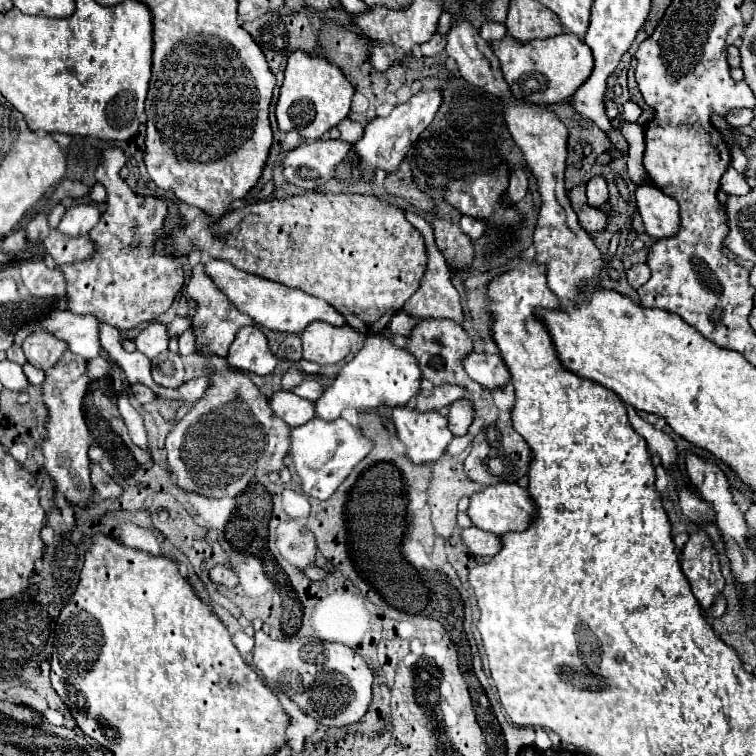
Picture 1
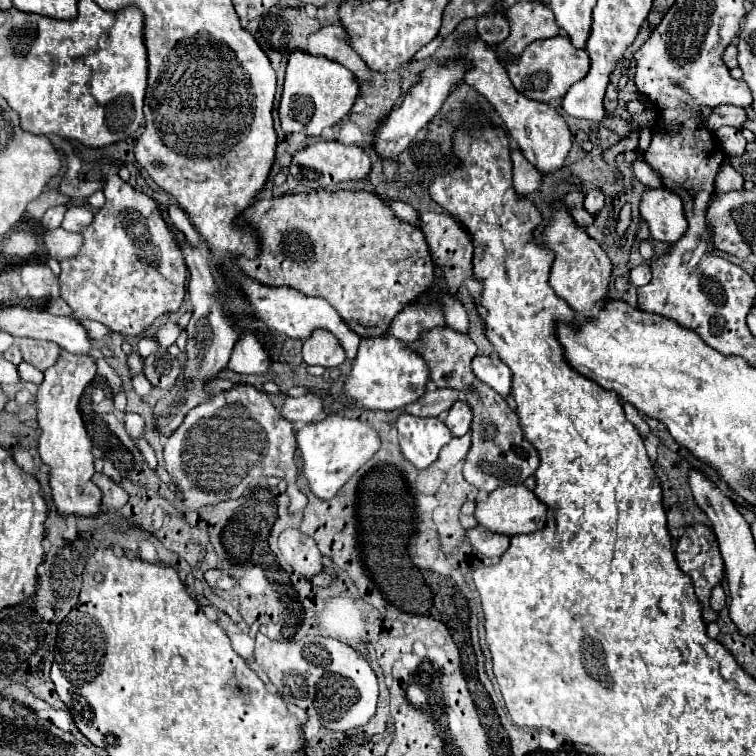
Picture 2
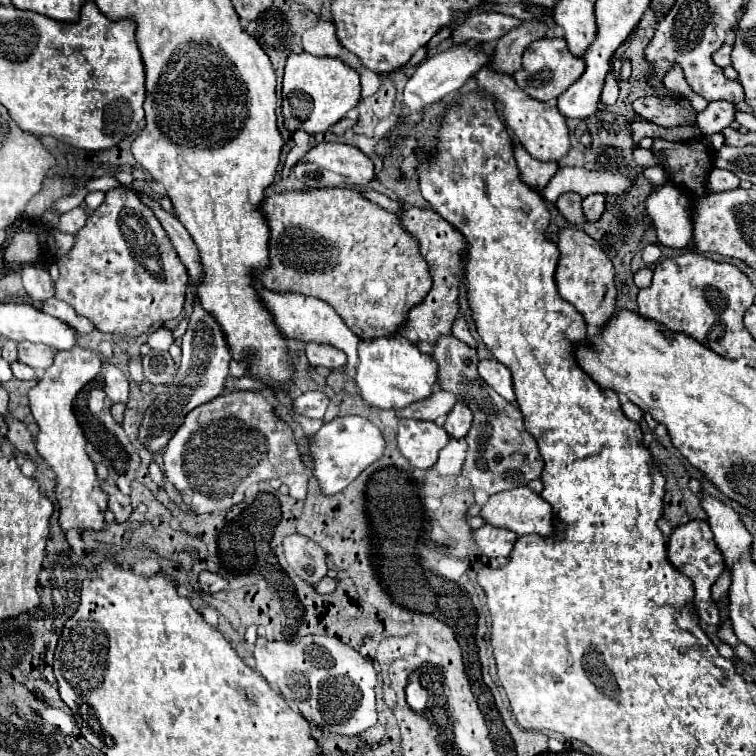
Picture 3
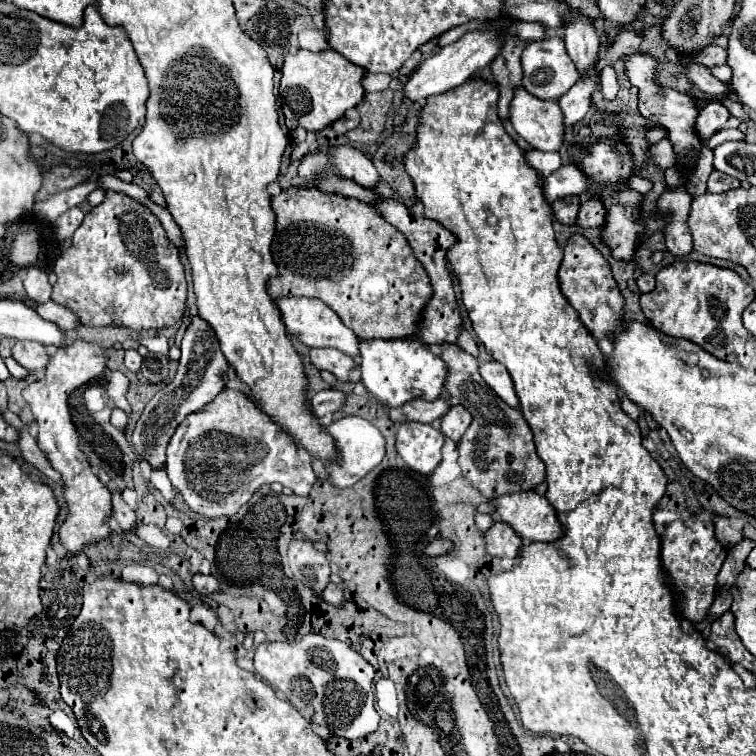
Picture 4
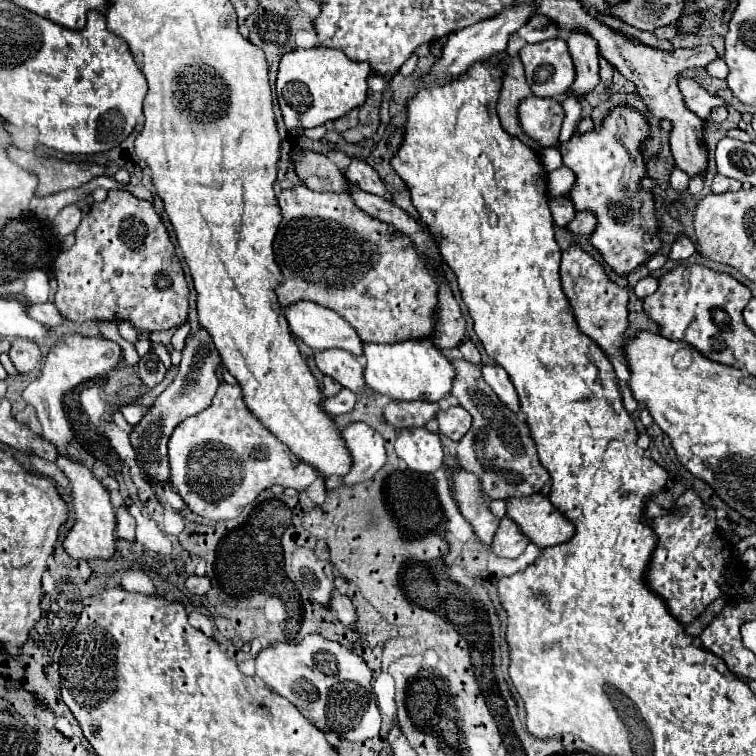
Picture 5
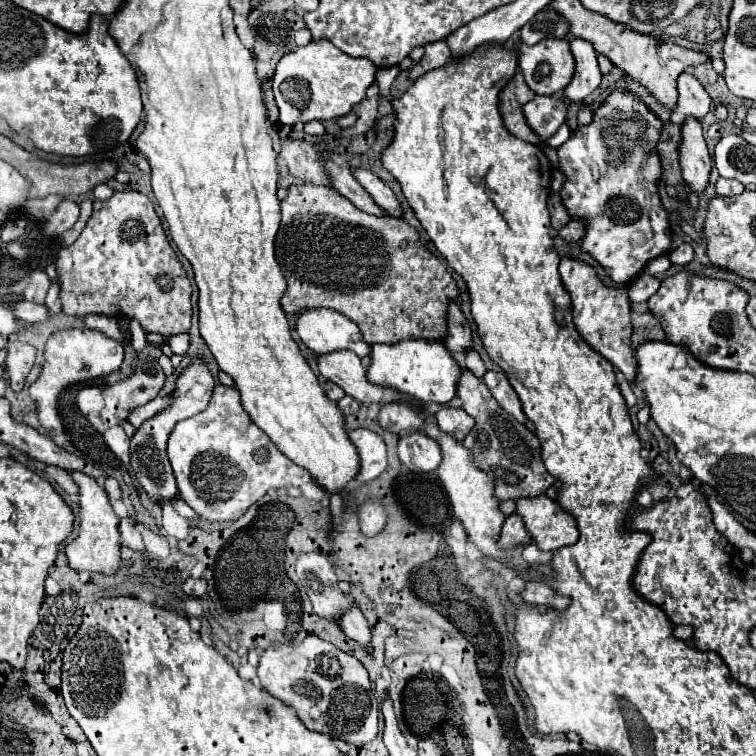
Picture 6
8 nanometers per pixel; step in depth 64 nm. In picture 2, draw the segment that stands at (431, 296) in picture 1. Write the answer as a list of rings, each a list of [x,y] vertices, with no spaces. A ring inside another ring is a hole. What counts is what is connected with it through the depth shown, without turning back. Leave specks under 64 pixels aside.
[[[385,200],[384,203],[391,208],[398,218],[410,224],[418,224],[418,212],[410,204],[402,201]],[[444,290],[442,296],[440,296],[440,304],[442,304],[444,316],[446,316],[446,324],[448,324],[454,332],[468,334],[468,314],[466,314],[464,306],[460,304],[460,300],[448,296],[448,292]]]

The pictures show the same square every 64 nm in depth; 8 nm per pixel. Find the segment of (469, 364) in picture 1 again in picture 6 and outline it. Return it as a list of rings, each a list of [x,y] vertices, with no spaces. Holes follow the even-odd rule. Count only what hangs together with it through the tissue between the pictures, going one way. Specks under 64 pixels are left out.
[[[486,372],[484,376],[484,384],[488,386],[488,390],[492,392],[492,396],[496,398],[496,402],[510,414],[514,416],[520,424],[526,424],[526,416],[520,408],[520,398],[516,396],[514,388],[510,386],[508,378],[504,372]]]

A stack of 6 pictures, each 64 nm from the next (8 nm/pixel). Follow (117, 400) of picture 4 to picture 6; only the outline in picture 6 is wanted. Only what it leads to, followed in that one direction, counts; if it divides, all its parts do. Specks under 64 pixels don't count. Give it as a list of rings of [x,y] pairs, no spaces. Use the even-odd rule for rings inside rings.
[[[170,395],[156,397],[154,400],[148,402],[148,404],[142,406],[142,408],[134,410],[134,412],[128,416],[128,422],[130,422],[134,428],[140,428],[140,426],[142,426],[142,422],[145,422],[160,411],[164,410],[165,407],[169,405],[169,403]]]

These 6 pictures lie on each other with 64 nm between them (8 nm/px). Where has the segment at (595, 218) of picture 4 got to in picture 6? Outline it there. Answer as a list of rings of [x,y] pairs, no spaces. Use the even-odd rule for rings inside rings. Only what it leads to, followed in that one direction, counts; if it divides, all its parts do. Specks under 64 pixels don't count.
[[[570,220],[564,228],[558,230],[558,236],[564,240],[564,242],[578,242],[582,236],[584,236],[586,228],[580,220]]]

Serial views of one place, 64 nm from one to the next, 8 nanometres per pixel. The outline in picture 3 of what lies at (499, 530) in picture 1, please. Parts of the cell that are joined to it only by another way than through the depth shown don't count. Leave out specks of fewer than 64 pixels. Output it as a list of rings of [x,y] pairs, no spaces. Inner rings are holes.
[[[528,486],[490,496],[482,508],[482,516],[488,524],[508,528],[518,536],[536,534],[550,538],[554,534],[550,504]]]

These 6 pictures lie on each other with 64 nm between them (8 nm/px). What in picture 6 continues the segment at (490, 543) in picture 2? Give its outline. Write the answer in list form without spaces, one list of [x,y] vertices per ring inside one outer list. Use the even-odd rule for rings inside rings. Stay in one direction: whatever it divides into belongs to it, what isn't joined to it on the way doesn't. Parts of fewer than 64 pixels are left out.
[[[510,514],[502,526],[502,534],[498,540],[500,548],[516,548],[518,544],[530,542],[530,536],[526,532],[526,526],[518,514]]]

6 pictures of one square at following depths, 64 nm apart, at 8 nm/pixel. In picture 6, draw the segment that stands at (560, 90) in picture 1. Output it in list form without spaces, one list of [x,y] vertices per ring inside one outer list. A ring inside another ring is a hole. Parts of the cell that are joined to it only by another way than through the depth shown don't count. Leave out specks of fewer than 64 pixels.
[[[546,38],[534,46],[520,44],[518,66],[532,92],[556,94],[572,80],[574,56],[568,40]]]

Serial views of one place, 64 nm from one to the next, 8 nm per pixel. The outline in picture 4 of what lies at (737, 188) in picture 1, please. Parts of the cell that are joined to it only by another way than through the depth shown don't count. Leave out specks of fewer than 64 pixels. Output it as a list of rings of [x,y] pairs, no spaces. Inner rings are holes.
[[[714,170],[708,178],[708,192],[726,192],[726,190],[734,190],[738,186],[740,186],[740,182],[736,178],[730,178],[728,174],[718,172],[718,170]]]

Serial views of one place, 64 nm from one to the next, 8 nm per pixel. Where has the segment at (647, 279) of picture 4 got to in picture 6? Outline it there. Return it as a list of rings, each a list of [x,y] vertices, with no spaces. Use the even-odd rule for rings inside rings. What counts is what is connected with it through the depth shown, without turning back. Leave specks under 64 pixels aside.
[[[640,274],[632,282],[632,286],[628,290],[628,298],[630,298],[630,302],[646,302],[652,294],[658,292],[658,288],[660,288],[660,280],[658,278],[654,278],[650,274]]]

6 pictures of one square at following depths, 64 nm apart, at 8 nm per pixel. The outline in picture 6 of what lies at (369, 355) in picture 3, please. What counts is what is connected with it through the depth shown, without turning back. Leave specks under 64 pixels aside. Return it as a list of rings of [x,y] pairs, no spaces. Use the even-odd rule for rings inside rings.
[[[400,340],[398,344],[374,344],[372,364],[368,368],[370,382],[390,386],[420,402],[448,404],[456,396],[462,368],[440,340]]]

